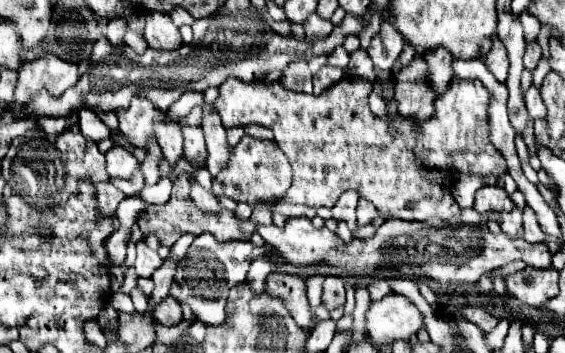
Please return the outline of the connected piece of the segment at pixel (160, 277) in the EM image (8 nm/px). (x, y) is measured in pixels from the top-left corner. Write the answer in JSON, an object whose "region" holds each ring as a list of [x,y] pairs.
{"region":[[[170,255],[168,259],[164,259],[162,267],[152,275],[154,281],[156,281],[156,289],[154,289],[154,293],[152,293],[150,305],[154,303],[154,299],[162,299],[162,297],[168,295],[168,289],[170,289],[172,281],[174,281],[174,273],[176,273],[176,267],[178,267],[178,265],[180,265],[180,261]]]}

